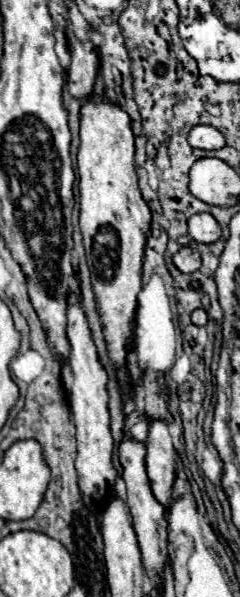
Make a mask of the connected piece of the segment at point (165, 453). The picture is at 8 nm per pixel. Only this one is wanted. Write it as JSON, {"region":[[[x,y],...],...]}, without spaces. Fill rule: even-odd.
{"region":[[[151,420],[147,434],[147,476],[155,498],[167,508],[175,478],[175,448],[165,420]]]}

